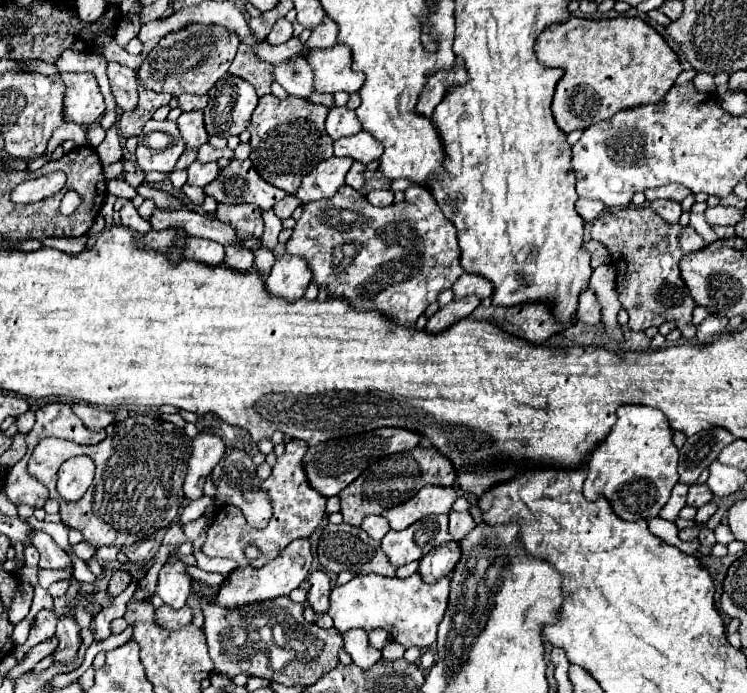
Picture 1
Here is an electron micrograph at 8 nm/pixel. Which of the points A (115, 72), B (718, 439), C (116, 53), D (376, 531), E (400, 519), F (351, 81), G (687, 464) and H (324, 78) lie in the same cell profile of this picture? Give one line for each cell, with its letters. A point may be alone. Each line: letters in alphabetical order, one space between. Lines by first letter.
A
B G
C
D
E
F H

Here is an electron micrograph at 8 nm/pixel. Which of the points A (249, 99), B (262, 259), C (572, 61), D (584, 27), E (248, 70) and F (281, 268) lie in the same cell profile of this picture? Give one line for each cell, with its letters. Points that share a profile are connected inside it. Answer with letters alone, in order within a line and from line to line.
A
B
C D
E
F

